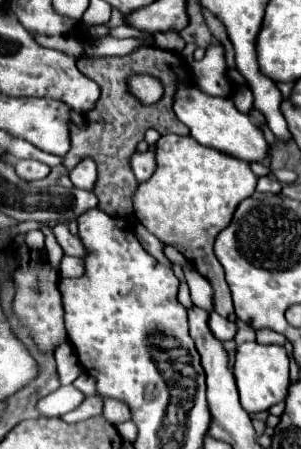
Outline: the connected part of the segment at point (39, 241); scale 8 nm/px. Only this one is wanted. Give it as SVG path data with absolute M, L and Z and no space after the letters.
M29 231L25 235L25 245L29 249L43 249L45 247L45 235L41 231Z

